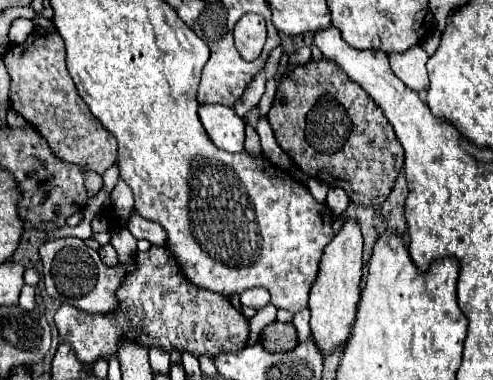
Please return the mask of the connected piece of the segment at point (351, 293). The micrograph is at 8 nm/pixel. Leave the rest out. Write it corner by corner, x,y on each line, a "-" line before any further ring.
346,220
342,230
324,248
318,276
310,288
310,306
312,306
310,328
324,356
330,352
336,352
342,344
346,344
352,332
352,324
356,320
356,310
358,310
358,300
360,300
362,266
364,266
362,234
358,232
358,224
352,224
350,220

